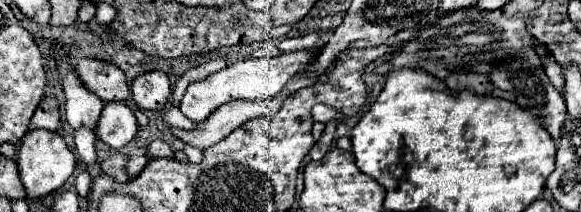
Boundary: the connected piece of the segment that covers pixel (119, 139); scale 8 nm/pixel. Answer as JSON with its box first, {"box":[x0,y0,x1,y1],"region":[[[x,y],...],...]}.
{"box":[95,103,139,147],"region":[[[105,103],[95,131],[103,143],[109,147],[125,147],[137,137],[137,131],[139,125],[135,113],[127,103]]]}

